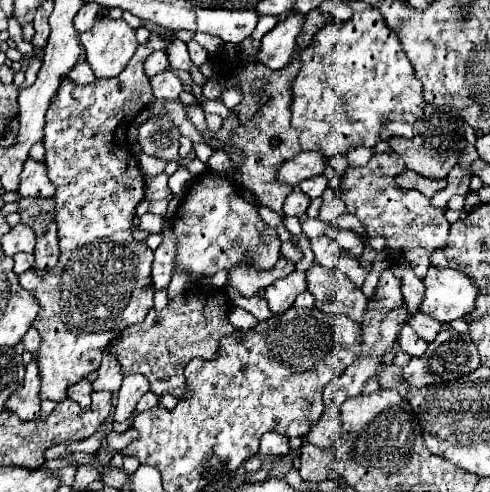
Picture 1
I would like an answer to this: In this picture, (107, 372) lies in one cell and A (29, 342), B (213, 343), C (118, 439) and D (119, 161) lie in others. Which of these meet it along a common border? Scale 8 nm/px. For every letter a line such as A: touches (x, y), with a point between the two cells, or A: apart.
A: apart
B: touches (118, 361)
C: apart
D: touches (102, 357)

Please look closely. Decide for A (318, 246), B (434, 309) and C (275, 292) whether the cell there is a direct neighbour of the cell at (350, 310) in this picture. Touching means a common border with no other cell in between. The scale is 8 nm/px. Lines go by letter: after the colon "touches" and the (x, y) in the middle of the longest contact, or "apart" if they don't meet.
A: touches (325, 267)
B: apart
C: touches (306, 280)

